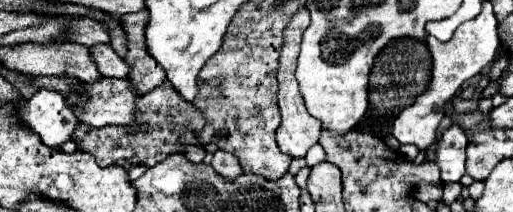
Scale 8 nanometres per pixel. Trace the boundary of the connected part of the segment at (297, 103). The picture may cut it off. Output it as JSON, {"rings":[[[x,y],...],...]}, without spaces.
{"rings":[[[286,40],[284,46],[282,46],[280,68],[278,68],[278,84],[280,84],[278,106],[280,106],[280,112],[282,112],[282,122],[280,122],[278,130],[276,130],[276,142],[278,142],[282,152],[286,152],[286,154],[290,154],[294,158],[304,156],[306,150],[318,142],[318,136],[320,136],[320,130],[322,130],[322,124],[318,124],[318,120],[308,114],[308,110],[304,106],[304,100],[302,100],[302,96],[298,92],[298,84],[296,84],[296,78],[294,78],[298,54],[300,54],[298,42]]]}

